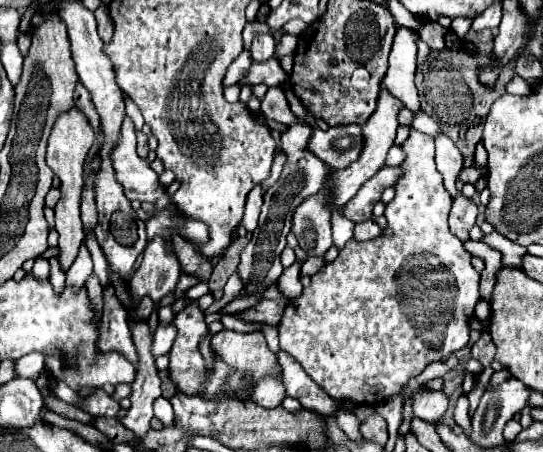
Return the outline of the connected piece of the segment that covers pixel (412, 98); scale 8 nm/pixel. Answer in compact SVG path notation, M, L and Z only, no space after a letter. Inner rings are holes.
M401 27L395 35L393 49L389 55L389 69L381 87L397 97L407 109L419 111L419 95L413 83L417 69L417 39L419 35L411 29Z

